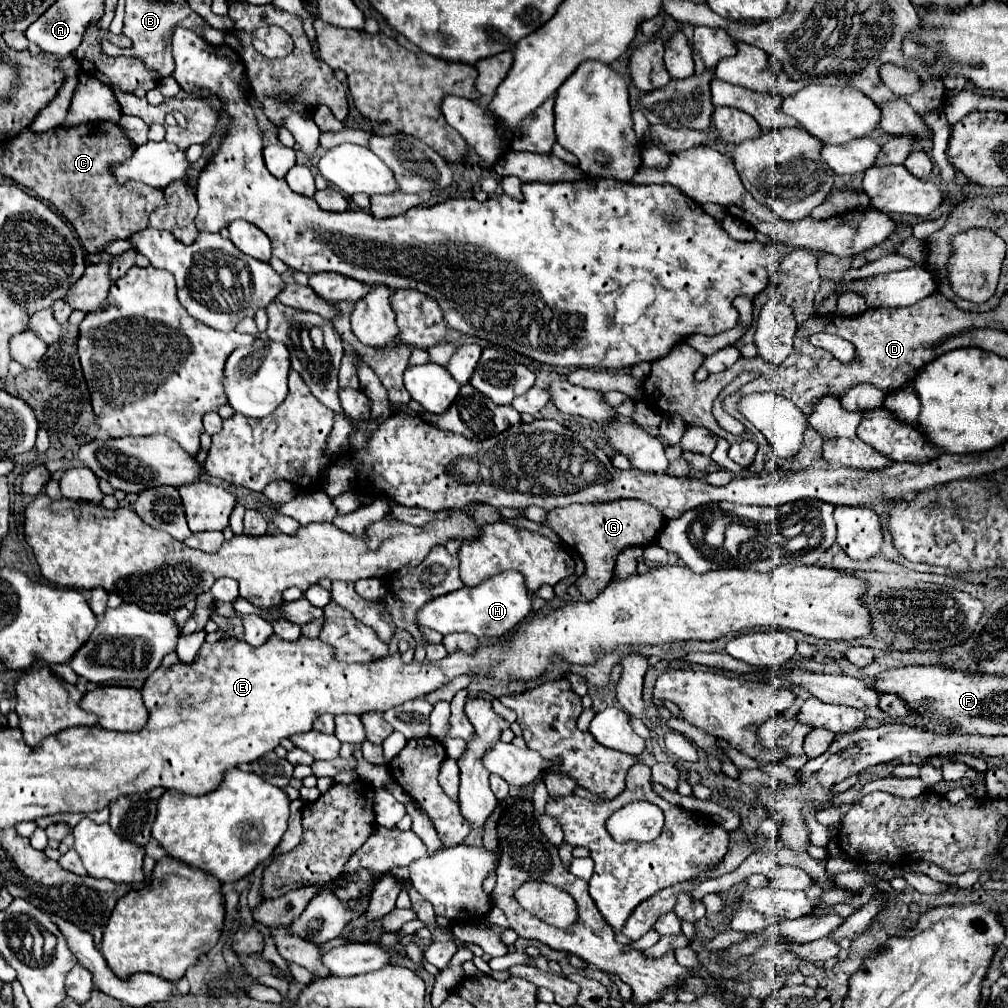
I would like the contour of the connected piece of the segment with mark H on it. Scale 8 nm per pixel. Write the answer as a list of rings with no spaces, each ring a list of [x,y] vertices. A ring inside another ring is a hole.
[[[503,571],[479,583],[477,587],[461,587],[455,593],[447,593],[443,597],[433,599],[419,611],[417,619],[421,625],[431,627],[443,635],[467,631],[479,639],[499,639],[525,617],[529,617],[531,611],[533,611],[531,593],[527,591],[523,575],[519,571]]]

